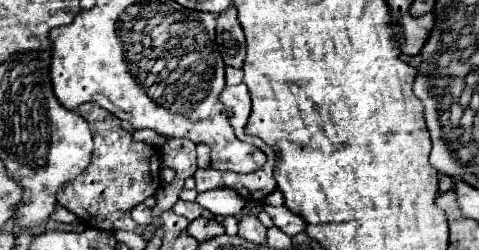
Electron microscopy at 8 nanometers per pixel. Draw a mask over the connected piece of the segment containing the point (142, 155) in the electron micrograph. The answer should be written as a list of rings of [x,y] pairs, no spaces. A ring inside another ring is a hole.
[[[83,103],[77,107],[79,115],[83,115],[93,133],[95,149],[93,161],[75,181],[65,185],[57,193],[59,205],[73,211],[87,227],[97,227],[101,231],[137,231],[137,223],[129,217],[129,209],[137,203],[143,203],[147,197],[155,195],[159,189],[161,177],[161,161],[155,147],[147,143],[139,143],[125,131],[119,119],[95,103]]]

